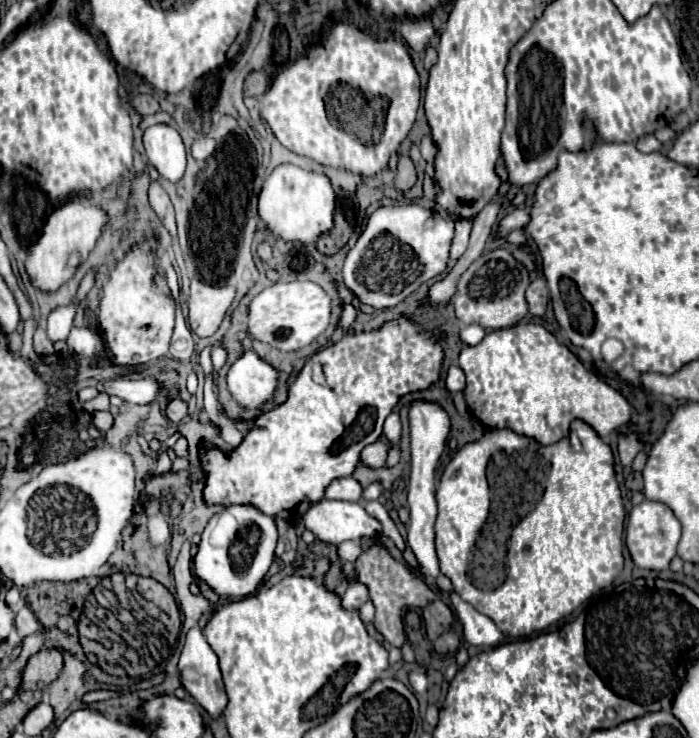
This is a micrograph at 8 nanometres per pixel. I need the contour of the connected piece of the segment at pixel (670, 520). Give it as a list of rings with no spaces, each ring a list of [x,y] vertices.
[[[644,500],[632,508],[626,526],[626,548],[632,556],[632,562],[638,568],[666,570],[676,554],[678,540],[680,540],[680,522],[676,520],[674,512],[666,504]]]

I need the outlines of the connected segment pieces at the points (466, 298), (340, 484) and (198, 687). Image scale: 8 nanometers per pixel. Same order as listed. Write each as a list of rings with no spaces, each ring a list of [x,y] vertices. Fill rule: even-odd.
[[[504,248],[482,254],[460,278],[454,296],[454,310],[460,322],[480,324],[486,330],[500,330],[518,324],[528,314],[526,288],[530,284],[528,270]]]
[[[338,478],[330,482],[330,486],[324,492],[324,498],[328,500],[348,500],[348,502],[360,502],[362,486],[352,478]]]
[[[192,628],[186,636],[186,644],[184,644],[184,650],[180,654],[180,662],[178,662],[178,668],[180,668],[180,682],[182,686],[196,698],[196,702],[216,720],[222,716],[226,704],[228,704],[228,698],[226,698],[226,690],[224,690],[224,682],[222,682],[222,674],[220,674],[220,668],[218,668],[218,656],[214,654],[214,650],[210,648],[210,644],[206,642],[206,638],[202,636],[200,628]]]

